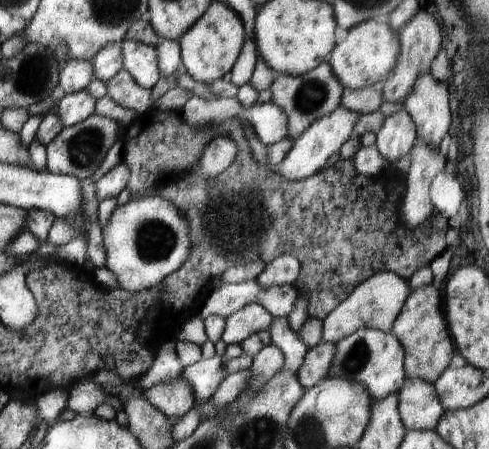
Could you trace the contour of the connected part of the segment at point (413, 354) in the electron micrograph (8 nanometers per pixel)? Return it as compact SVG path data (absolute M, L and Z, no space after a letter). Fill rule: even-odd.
M432 283L410 292L391 332L399 339L405 351L407 379L421 377L434 384L441 373L449 367L455 353L455 345L446 323L443 291L434 287Z

